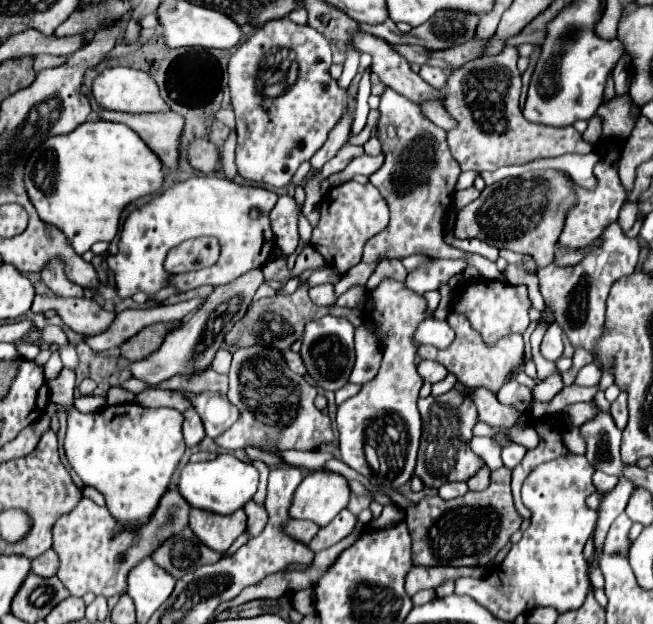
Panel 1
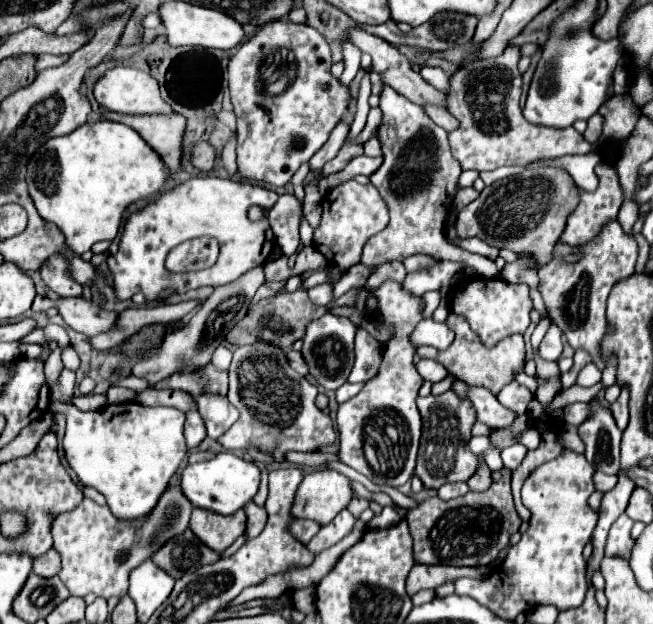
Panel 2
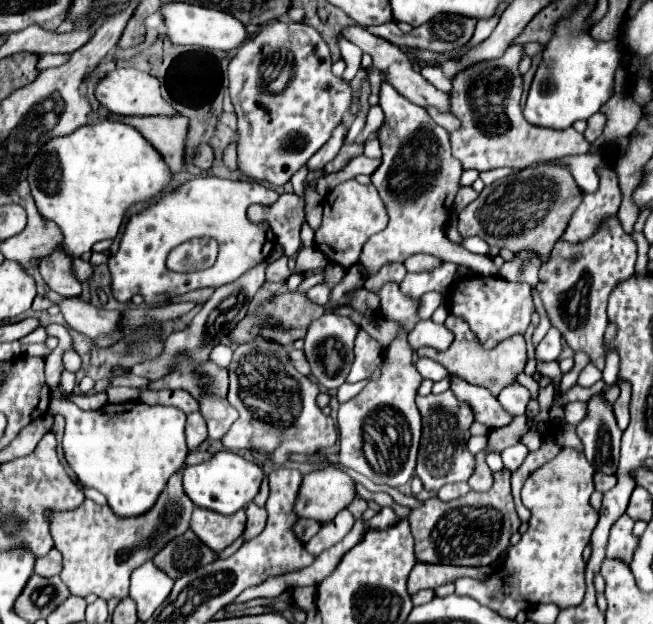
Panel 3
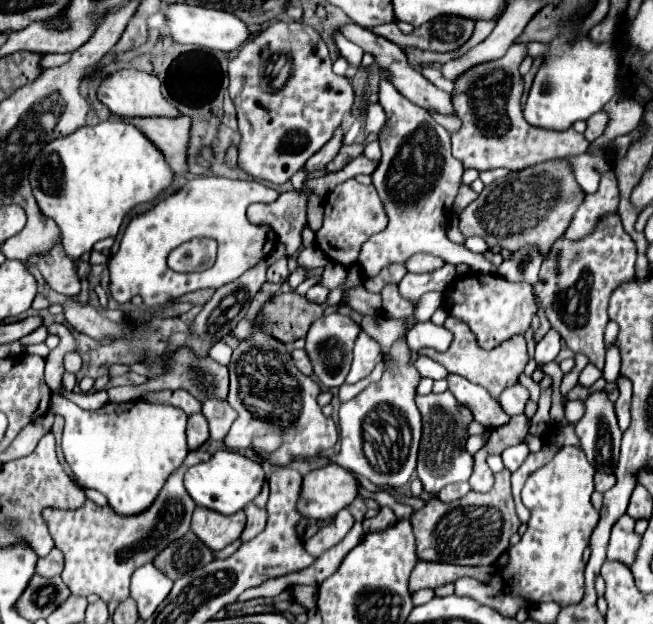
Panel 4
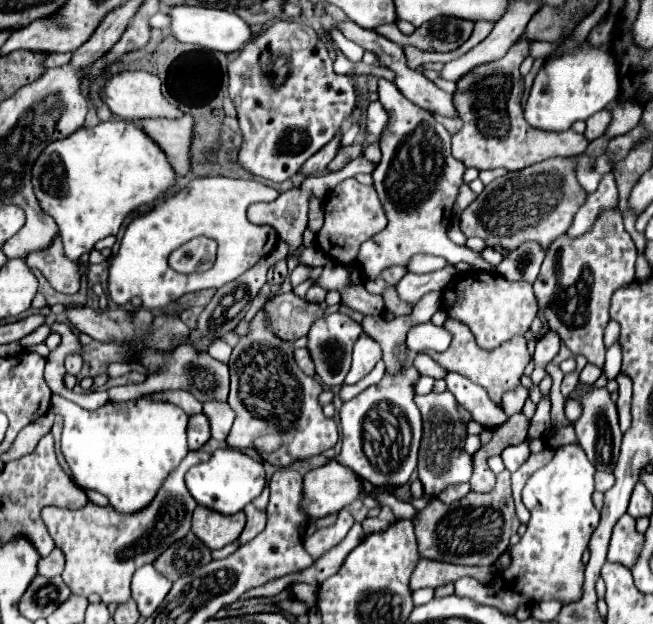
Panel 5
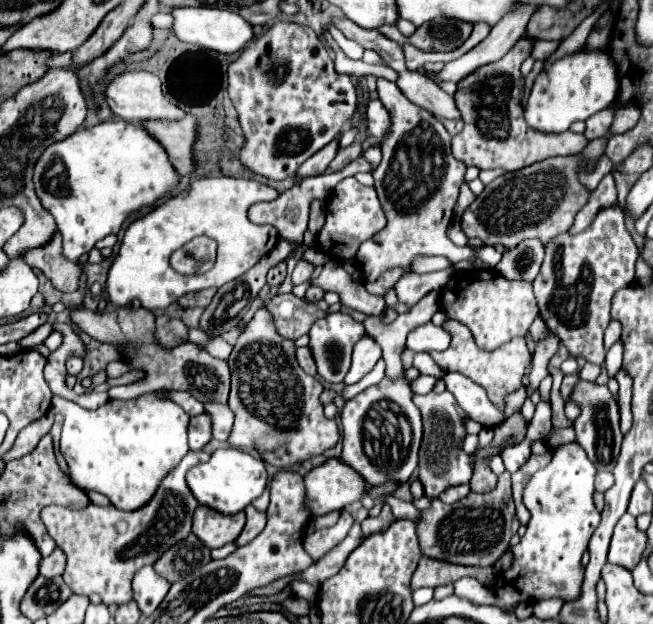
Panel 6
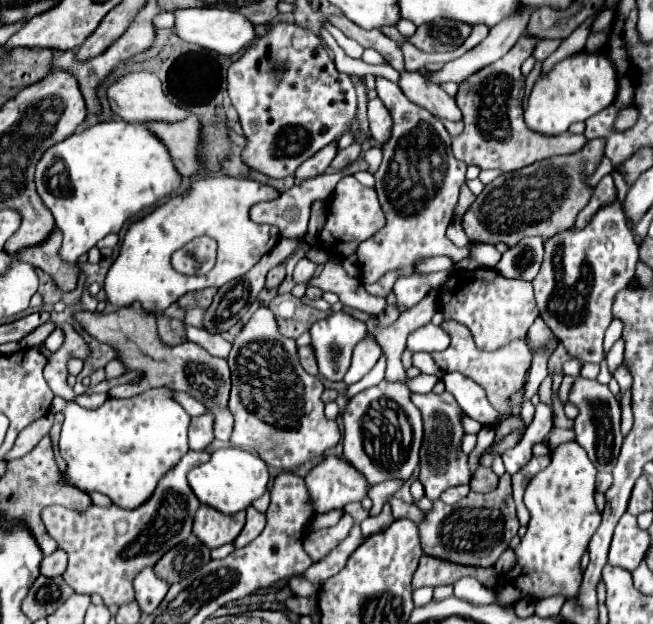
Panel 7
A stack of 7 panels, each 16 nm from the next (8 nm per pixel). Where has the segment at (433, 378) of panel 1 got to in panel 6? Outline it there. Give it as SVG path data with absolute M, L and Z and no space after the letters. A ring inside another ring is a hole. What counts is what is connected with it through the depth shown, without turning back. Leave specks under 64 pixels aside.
M418 352L414 354L414 366L420 370L420 374L430 374L436 378L442 378L446 372L432 360L432 356L428 352Z

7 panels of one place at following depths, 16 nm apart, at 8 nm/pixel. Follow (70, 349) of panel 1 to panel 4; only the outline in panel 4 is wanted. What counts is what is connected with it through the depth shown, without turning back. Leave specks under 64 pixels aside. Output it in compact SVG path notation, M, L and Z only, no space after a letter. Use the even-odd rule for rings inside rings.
M76 352L66 354L66 358L64 358L64 366L66 366L66 370L68 370L70 374L78 374L80 368L82 368L82 358L80 358L80 354L76 354Z

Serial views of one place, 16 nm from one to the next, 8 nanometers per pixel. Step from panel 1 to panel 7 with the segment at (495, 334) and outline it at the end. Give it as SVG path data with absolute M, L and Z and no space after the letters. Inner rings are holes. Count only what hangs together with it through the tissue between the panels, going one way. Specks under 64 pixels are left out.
M494 268L452 270L450 278L438 290L438 304L444 320L454 320L470 328L480 350L494 352L512 340L526 338L528 328L538 318L532 284L526 280L508 280Z

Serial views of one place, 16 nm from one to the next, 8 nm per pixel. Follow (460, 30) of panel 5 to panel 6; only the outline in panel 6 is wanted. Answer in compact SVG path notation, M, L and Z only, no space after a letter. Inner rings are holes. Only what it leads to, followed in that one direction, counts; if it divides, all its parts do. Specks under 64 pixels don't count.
M440 18L422 24L410 38L402 36L396 26L384 26L380 32L398 44L414 44L422 52L450 52L462 46L462 42L470 36L472 24Z

